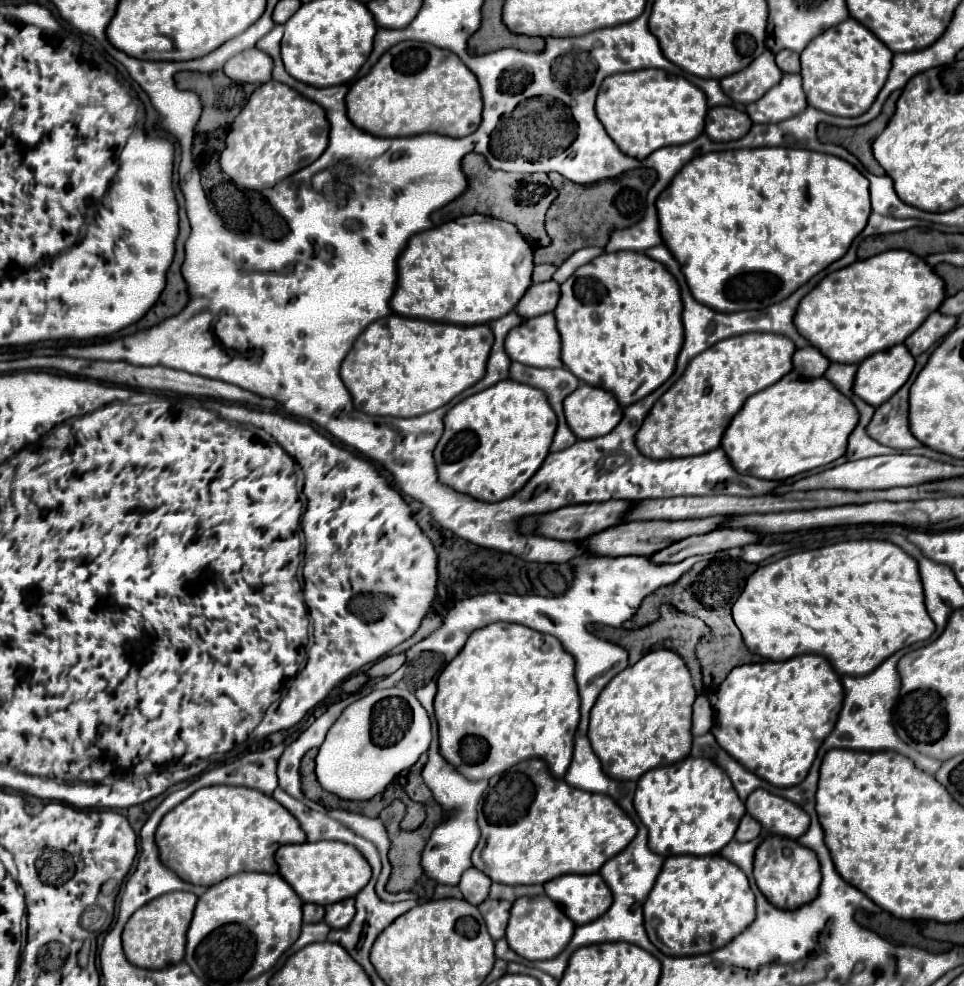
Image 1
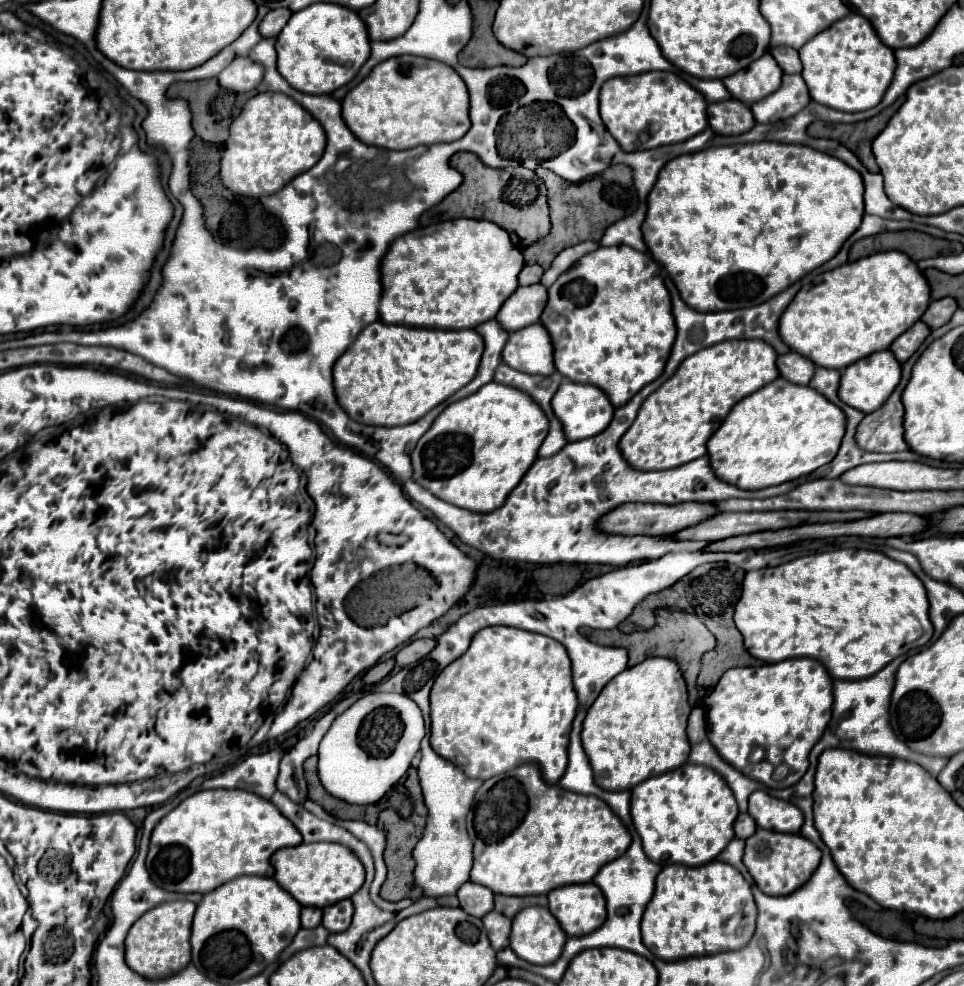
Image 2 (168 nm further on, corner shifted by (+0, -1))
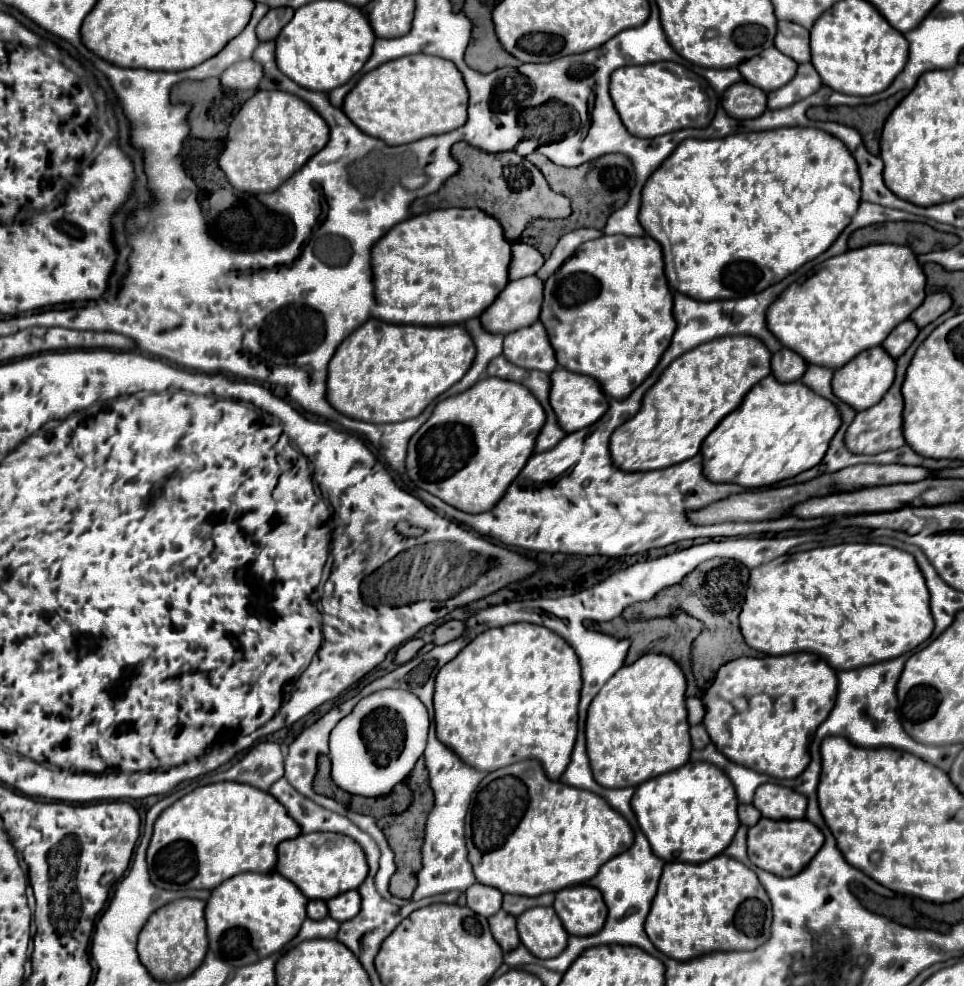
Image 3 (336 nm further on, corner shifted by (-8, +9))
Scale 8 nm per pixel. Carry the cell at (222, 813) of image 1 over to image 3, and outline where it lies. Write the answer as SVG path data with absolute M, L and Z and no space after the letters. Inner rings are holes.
M240 782L200 786L168 806L154 822L154 832L146 852L150 880L164 890L214 890L224 880L242 872L270 872L276 866L276 846L298 834L300 826L296 820L292 820L284 806L268 792Z

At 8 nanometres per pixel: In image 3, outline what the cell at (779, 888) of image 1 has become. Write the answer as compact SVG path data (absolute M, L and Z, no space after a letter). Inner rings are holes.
M762 818L756 826L748 830L748 856L752 864L762 870L768 870L776 876L794 876L806 868L808 860L816 856L822 848L822 832L808 820L770 820Z

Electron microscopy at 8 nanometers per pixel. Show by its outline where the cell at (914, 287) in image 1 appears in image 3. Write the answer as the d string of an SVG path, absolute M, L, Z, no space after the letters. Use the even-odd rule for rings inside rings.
M870 244L826 260L824 270L808 278L806 284L788 286L768 306L766 324L782 346L792 348L792 352L800 354L808 364L818 364L836 370L842 368L848 360L852 360L862 350L880 346L882 340L892 332L892 328L896 328L922 304L926 296L924 286L926 286L926 276L916 260L916 254L908 246Z

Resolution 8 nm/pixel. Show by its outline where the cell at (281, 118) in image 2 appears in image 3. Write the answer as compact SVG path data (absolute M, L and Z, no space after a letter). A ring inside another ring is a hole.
M258 90L234 116L218 166L236 190L250 194L272 192L320 152L326 142L328 124L308 102L280 90Z

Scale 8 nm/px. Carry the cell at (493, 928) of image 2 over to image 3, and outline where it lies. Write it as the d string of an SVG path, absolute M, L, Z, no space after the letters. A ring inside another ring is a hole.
M500 910L492 918L488 918L488 926L490 926L490 932L492 932L494 940L500 944L502 952L512 952L512 950L516 950L520 946L514 916L510 916L504 910Z

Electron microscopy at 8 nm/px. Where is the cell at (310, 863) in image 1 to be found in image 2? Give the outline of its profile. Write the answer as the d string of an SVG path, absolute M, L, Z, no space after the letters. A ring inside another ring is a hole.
M334 842L298 844L292 848L280 848L272 854L272 866L276 868L274 878L288 890L302 906L326 908L344 898L350 898L364 884L364 866L352 850Z

